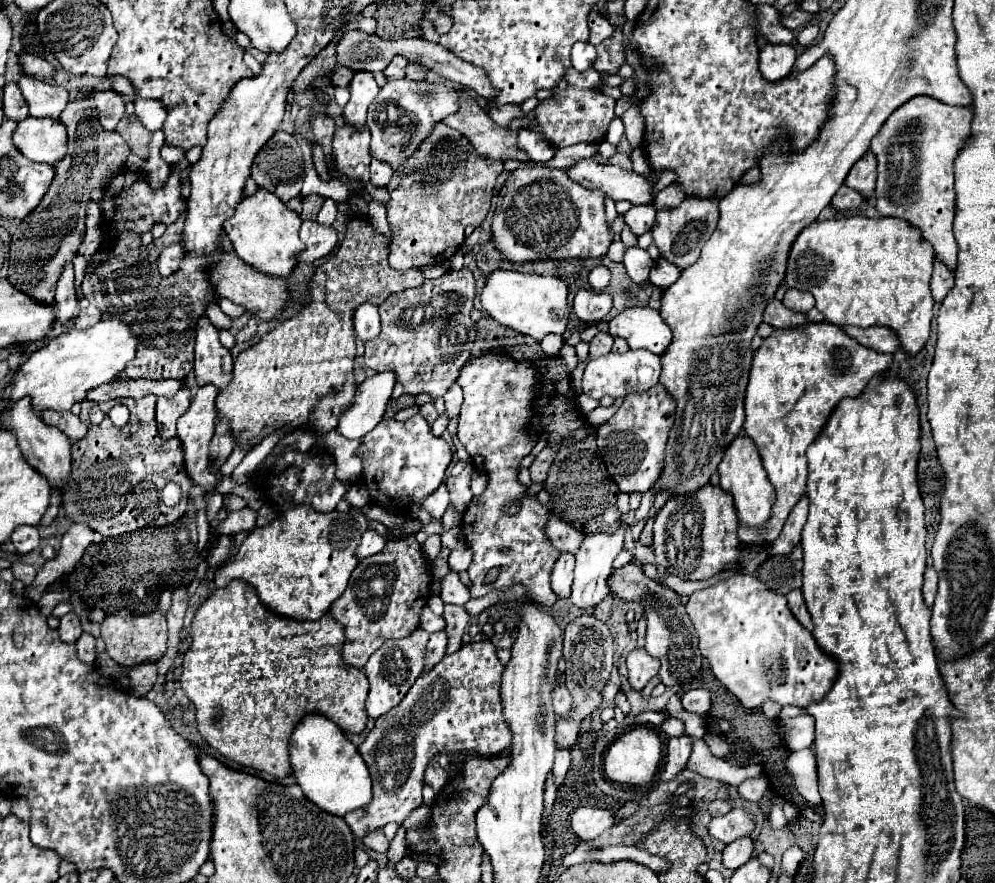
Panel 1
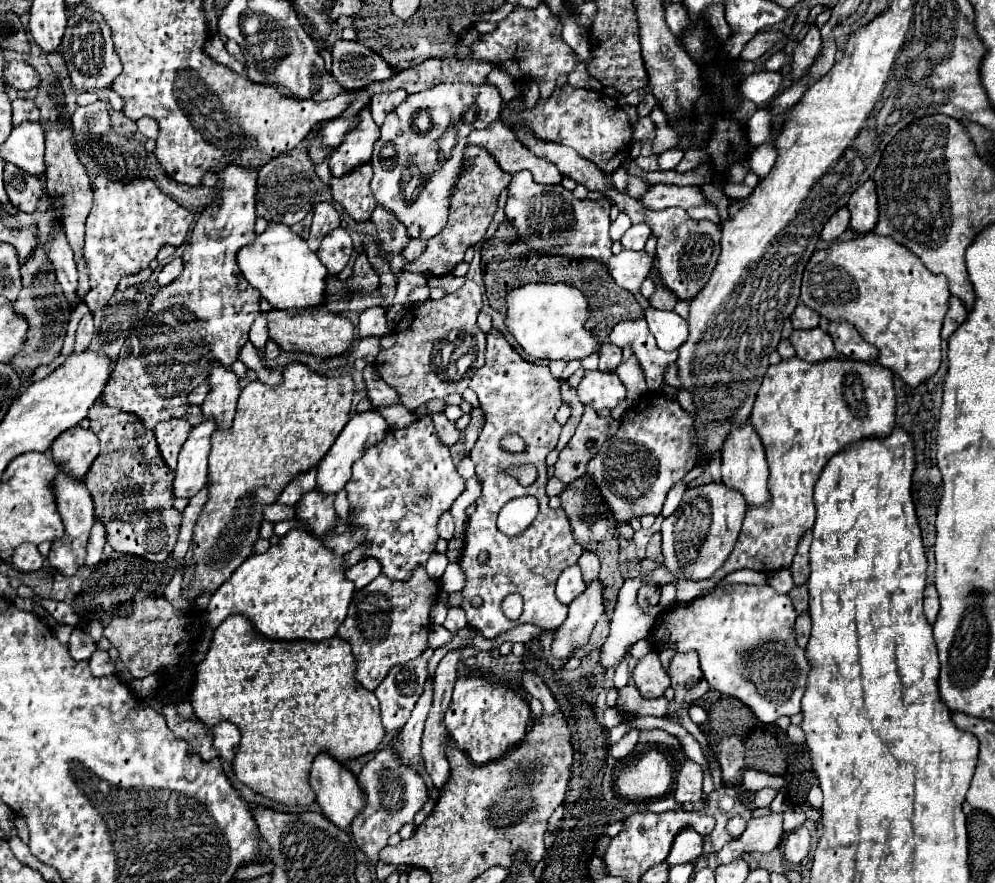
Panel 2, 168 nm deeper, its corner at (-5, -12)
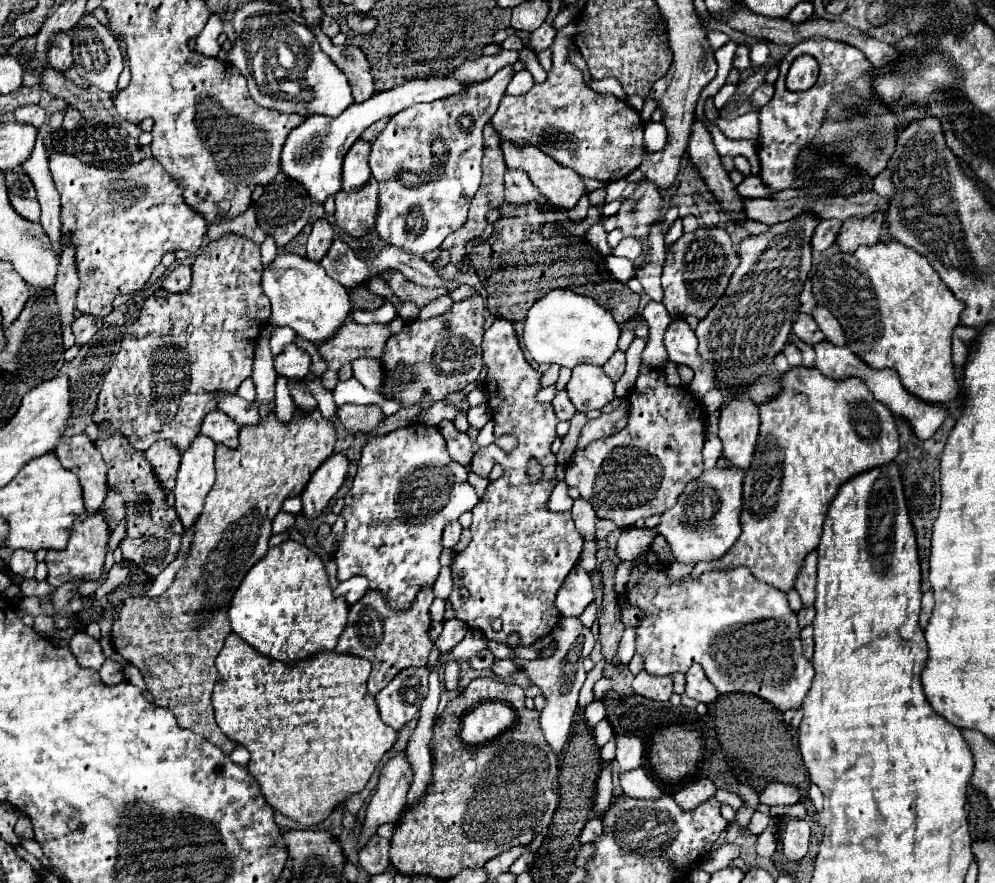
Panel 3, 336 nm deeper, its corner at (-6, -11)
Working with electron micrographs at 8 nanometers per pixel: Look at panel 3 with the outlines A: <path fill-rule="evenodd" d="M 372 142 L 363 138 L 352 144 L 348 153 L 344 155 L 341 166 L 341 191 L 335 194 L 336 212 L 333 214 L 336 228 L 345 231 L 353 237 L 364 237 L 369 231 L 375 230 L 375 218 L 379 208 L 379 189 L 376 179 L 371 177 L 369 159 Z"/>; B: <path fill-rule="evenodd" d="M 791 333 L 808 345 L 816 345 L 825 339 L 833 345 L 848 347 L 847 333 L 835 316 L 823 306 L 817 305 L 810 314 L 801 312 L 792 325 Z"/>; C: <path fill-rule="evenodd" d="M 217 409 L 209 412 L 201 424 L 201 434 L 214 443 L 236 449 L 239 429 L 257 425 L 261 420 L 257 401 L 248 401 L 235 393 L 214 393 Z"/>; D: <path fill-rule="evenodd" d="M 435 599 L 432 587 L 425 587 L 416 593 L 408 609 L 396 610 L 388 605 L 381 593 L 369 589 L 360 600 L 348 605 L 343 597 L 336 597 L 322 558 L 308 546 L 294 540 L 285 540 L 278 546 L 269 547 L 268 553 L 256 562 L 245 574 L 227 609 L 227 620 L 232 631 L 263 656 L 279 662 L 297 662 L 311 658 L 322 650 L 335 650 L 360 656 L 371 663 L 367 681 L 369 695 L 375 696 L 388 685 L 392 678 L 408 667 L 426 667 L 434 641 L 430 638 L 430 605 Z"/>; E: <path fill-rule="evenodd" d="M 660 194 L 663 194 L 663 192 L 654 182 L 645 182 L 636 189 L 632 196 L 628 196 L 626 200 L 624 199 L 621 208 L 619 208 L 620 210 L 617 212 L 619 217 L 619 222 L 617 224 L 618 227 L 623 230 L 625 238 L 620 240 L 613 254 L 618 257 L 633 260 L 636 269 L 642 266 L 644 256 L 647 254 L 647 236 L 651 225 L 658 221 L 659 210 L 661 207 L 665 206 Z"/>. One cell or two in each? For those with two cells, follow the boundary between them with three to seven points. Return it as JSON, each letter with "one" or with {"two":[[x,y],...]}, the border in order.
{"A":{"two":[[370,176],[361,187],[353,192],[341,191]]},"B":{"two":[[812,315],[818,327],[825,338]]},"C":{"two":[[217,409],[222,410],[241,426]]},"D":{"two":[[349,605],[346,623],[335,643],[335,648]]},"E":{"two":[[625,237],[636,236],[641,241],[642,251],[633,261]]}}

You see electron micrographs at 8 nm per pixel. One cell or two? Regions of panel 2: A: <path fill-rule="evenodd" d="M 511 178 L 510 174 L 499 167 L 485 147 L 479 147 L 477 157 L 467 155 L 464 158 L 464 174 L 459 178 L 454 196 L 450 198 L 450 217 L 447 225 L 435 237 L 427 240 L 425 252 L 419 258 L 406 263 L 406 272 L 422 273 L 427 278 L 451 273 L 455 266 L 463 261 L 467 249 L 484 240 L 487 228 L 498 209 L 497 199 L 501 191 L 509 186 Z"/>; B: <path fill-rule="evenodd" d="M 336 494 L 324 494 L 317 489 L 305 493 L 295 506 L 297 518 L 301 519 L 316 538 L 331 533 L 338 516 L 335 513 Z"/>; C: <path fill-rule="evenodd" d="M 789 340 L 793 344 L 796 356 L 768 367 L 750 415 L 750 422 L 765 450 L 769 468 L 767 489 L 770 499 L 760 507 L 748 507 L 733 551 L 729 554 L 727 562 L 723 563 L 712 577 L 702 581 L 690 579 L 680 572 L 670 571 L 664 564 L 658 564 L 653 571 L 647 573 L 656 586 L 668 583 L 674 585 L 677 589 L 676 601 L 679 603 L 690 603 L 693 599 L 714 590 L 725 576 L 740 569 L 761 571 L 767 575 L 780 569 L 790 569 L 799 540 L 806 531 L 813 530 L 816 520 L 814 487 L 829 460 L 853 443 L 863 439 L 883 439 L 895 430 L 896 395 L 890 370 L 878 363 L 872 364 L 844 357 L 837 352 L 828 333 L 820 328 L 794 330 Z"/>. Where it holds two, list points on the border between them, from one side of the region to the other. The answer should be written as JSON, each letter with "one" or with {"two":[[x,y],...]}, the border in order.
{"A":"one","B":"one","C":{"two":[[795,356],[811,363],[831,358],[847,358]]}}

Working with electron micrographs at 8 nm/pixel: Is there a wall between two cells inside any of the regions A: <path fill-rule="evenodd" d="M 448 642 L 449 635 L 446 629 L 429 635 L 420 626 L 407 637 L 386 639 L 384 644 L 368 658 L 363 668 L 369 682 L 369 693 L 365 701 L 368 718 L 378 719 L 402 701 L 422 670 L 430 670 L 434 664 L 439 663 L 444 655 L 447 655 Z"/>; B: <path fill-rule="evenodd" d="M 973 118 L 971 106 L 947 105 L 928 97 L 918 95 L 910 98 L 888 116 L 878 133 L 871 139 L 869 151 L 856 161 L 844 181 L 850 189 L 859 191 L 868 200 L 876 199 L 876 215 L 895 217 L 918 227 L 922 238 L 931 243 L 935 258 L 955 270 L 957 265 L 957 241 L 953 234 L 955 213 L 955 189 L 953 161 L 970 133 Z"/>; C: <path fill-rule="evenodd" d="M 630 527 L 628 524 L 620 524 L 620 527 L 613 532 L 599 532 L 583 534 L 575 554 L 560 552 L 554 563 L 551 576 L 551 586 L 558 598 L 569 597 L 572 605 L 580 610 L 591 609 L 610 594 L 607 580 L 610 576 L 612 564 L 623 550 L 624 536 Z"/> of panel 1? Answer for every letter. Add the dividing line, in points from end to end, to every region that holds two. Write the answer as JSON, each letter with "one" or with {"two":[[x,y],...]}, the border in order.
{"A":{"two":[[429,635],[425,646],[424,669]]},"B":{"two":[[869,150],[877,159],[873,196]]},"C":{"two":[[574,554],[574,568],[572,570],[569,596]]}}

